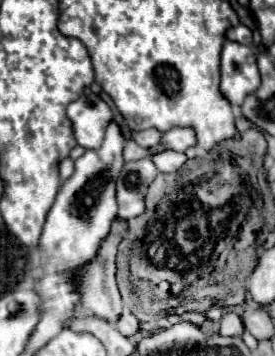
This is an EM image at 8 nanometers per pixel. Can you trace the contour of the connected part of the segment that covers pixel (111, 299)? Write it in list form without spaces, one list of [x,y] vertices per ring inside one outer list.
[[[117,218],[111,226],[109,236],[101,244],[97,258],[91,262],[89,268],[85,268],[83,278],[81,278],[81,288],[79,288],[81,290],[81,308],[91,312],[93,316],[97,316],[101,320],[107,320],[107,322],[115,322],[123,312],[121,294],[119,294],[117,282],[115,282],[115,256],[117,256],[117,246],[125,238],[125,234],[127,234],[127,222]]]

